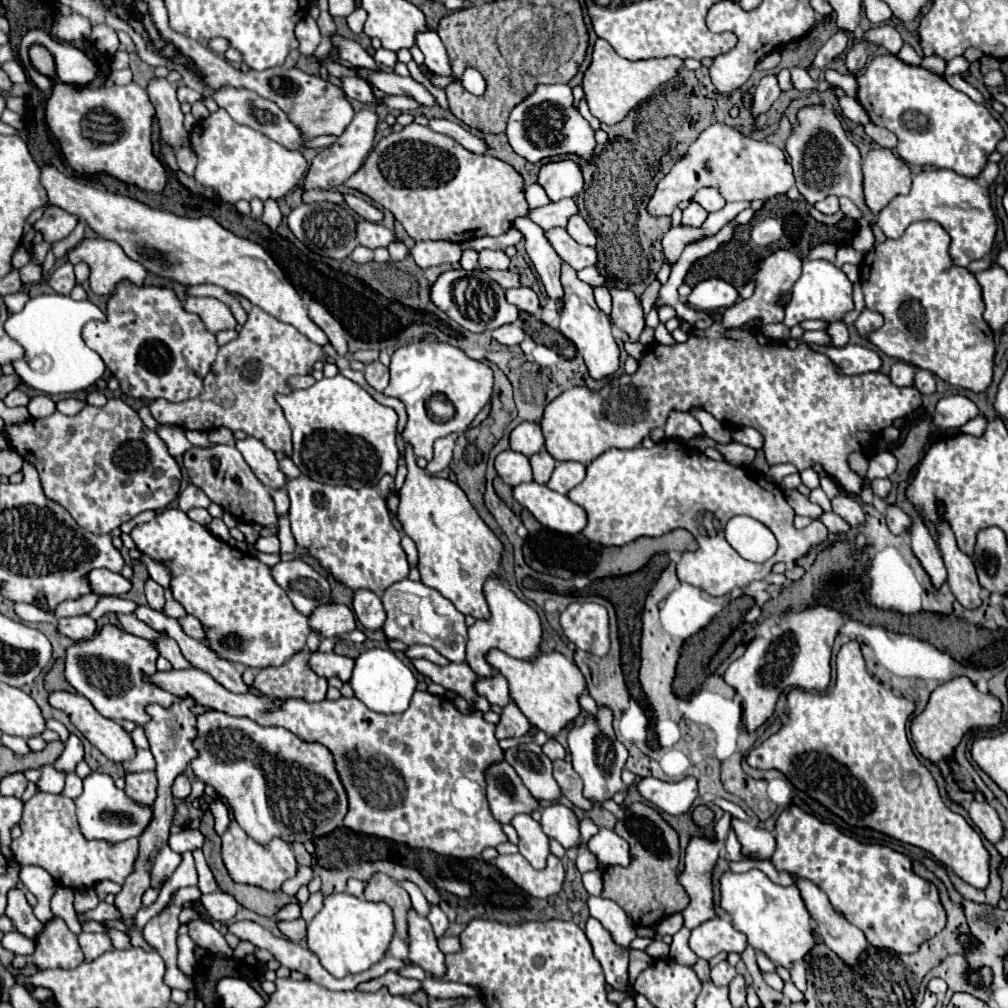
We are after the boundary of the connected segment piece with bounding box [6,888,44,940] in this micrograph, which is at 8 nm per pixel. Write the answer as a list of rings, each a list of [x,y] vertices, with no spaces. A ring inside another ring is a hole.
[[[12,888],[12,892],[8,892],[8,908],[6,908],[6,916],[14,922],[14,928],[18,932],[22,932],[28,938],[36,938],[38,932],[42,930],[42,922],[36,920],[32,906],[26,902],[26,896],[22,896],[22,890]]]

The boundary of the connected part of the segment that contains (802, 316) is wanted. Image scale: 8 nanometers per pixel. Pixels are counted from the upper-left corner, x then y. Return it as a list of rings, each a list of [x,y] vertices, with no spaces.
[[[808,260],[802,264],[802,274],[792,288],[792,300],[786,306],[786,328],[792,328],[804,320],[824,320],[824,322],[840,322],[844,314],[854,308],[852,302],[852,284],[846,274],[826,260]]]

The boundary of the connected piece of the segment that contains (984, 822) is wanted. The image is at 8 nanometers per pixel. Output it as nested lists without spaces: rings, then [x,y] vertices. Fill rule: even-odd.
[[[972,800],[968,804],[968,812],[970,812],[970,818],[972,822],[980,828],[982,836],[986,840],[990,840],[992,844],[998,844],[1002,838],[1004,838],[1004,826],[1002,826],[1002,820],[998,818],[996,810],[984,802],[984,800]]]

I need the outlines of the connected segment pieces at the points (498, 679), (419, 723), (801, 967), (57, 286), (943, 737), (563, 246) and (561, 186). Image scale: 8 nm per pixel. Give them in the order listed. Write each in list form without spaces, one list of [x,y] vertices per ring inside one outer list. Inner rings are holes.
[[[494,676],[490,680],[482,678],[476,682],[476,690],[490,702],[490,704],[496,704],[500,708],[504,708],[504,704],[510,704],[512,702],[512,696],[508,692],[508,682],[504,680],[504,676]]]
[[[196,668],[156,672],[148,680],[178,698],[192,696],[192,700],[196,700],[196,704],[204,708],[226,712],[230,716],[248,716],[262,726],[278,724],[296,734],[300,740],[324,744],[334,754],[336,770],[348,792],[350,806],[344,818],[344,826],[354,832],[386,838],[410,848],[432,850],[436,854],[454,858],[478,858],[484,848],[496,848],[498,844],[508,842],[500,822],[492,816],[488,808],[488,798],[484,796],[484,772],[492,764],[502,760],[502,748],[494,736],[494,724],[486,722],[480,710],[470,710],[468,714],[464,714],[454,706],[454,702],[430,692],[414,692],[410,708],[402,714],[372,712],[356,696],[340,698],[336,702],[322,700],[316,704],[288,698],[280,706],[276,706],[272,702],[274,698],[270,696],[258,698],[250,692],[234,694],[218,684],[212,676]]]
[[[796,962],[792,968],[790,968],[790,974],[792,974],[792,982],[796,984],[796,988],[800,992],[806,990],[806,962]]]
[[[64,262],[62,266],[58,266],[58,268],[50,274],[48,284],[52,286],[54,292],[68,296],[70,290],[74,288],[74,284],[76,284],[76,280],[74,280],[74,266],[72,266],[70,262]]]
[[[954,678],[950,682],[944,682],[932,692],[926,710],[912,720],[910,732],[912,732],[912,742],[922,758],[930,760],[936,766],[940,764],[948,766],[952,764],[952,754],[956,746],[960,744],[962,736],[968,730],[990,728],[1000,724],[1000,720],[1002,720],[1002,706],[998,698],[978,692],[968,678]]]
[[[554,228],[546,232],[546,238],[552,244],[552,248],[558,252],[558,256],[574,270],[582,270],[586,266],[596,264],[596,250],[572,240],[564,228]]]
[[[558,160],[546,162],[538,172],[538,184],[546,190],[552,202],[562,198],[574,198],[582,192],[584,178],[580,166],[574,160]]]

